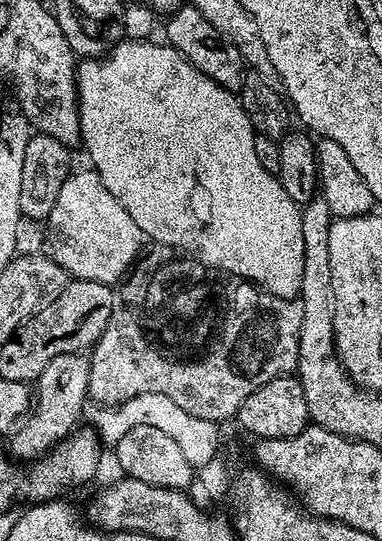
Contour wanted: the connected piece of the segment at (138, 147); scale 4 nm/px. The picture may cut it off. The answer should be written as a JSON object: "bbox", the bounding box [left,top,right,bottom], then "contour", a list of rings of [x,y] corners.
{"bbox":[78,41,256,253],"contour":[[[121,41],[112,48],[110,54],[103,61],[84,61],[78,67],[78,94],[80,97],[80,132],[82,134],[82,141],[84,147],[88,149],[88,155],[92,158],[91,166],[102,177],[104,184],[116,197],[118,197],[124,208],[130,213],[130,217],[134,217],[134,221],[138,225],[138,229],[142,229],[142,233],[149,239],[162,241],[163,243],[170,244],[173,249],[179,249],[181,252],[187,253],[192,247],[192,243],[188,243],[188,239],[192,239],[192,231],[188,231],[188,211],[184,211],[184,203],[188,203],[188,187],[192,187],[192,167],[196,167],[196,147],[256,147],[256,135],[252,129],[252,122],[246,117],[246,113],[242,109],[239,98],[233,92],[227,91],[222,85],[218,85],[214,81],[210,81],[210,77],[206,77],[198,69],[194,69],[194,65],[190,65],[188,60],[171,45],[165,45],[163,42],[156,43],[157,41]]]}

